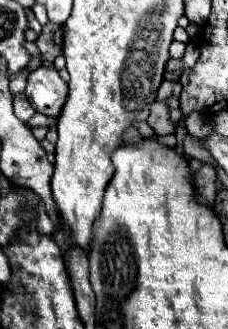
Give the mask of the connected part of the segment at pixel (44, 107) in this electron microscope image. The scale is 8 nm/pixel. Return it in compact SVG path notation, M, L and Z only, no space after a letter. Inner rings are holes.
M41 66L27 76L25 94L37 112L57 118L67 100L67 84L57 70Z

